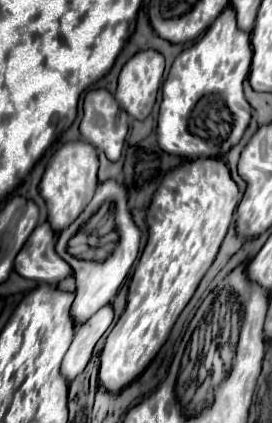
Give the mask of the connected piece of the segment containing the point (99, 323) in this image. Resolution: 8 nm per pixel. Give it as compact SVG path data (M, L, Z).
M104 306L88 322L84 322L78 328L74 342L62 360L62 374L66 376L68 382L72 382L80 372L84 372L86 364L90 362L90 356L92 356L96 342L108 330L108 326L112 324L112 318L114 318L112 306Z

